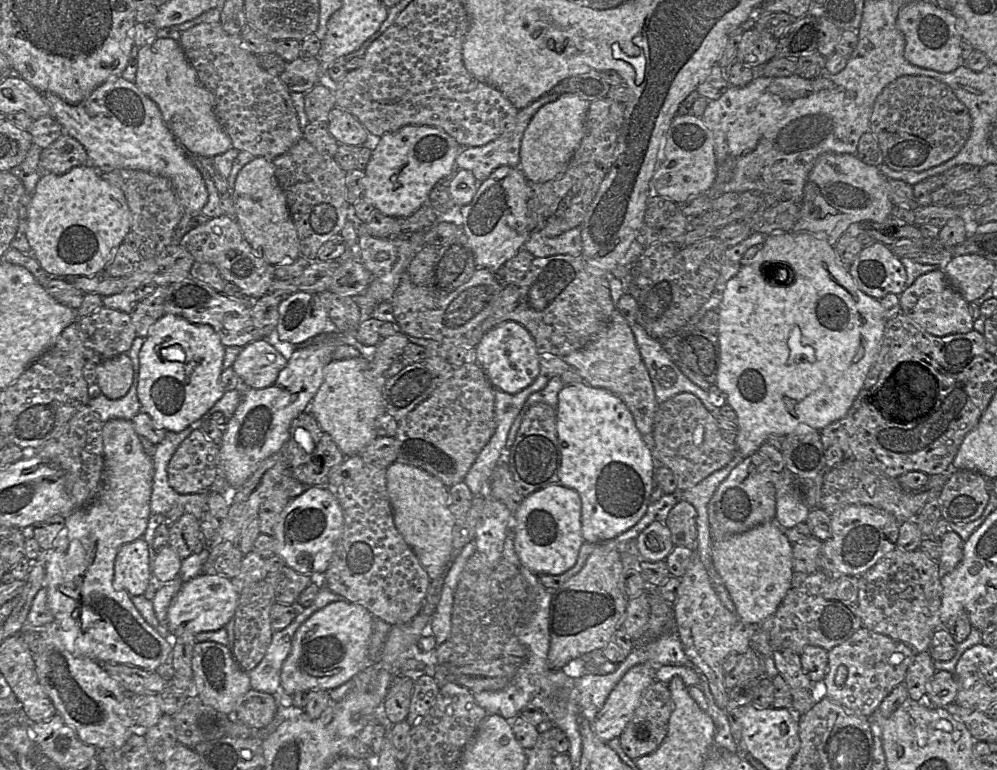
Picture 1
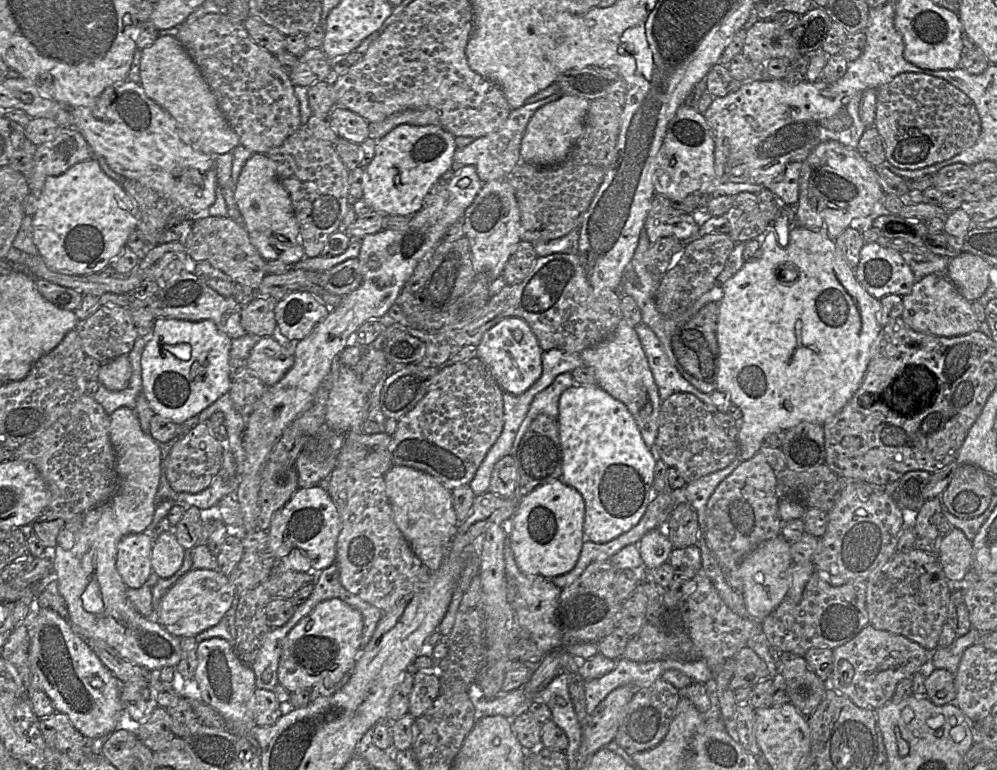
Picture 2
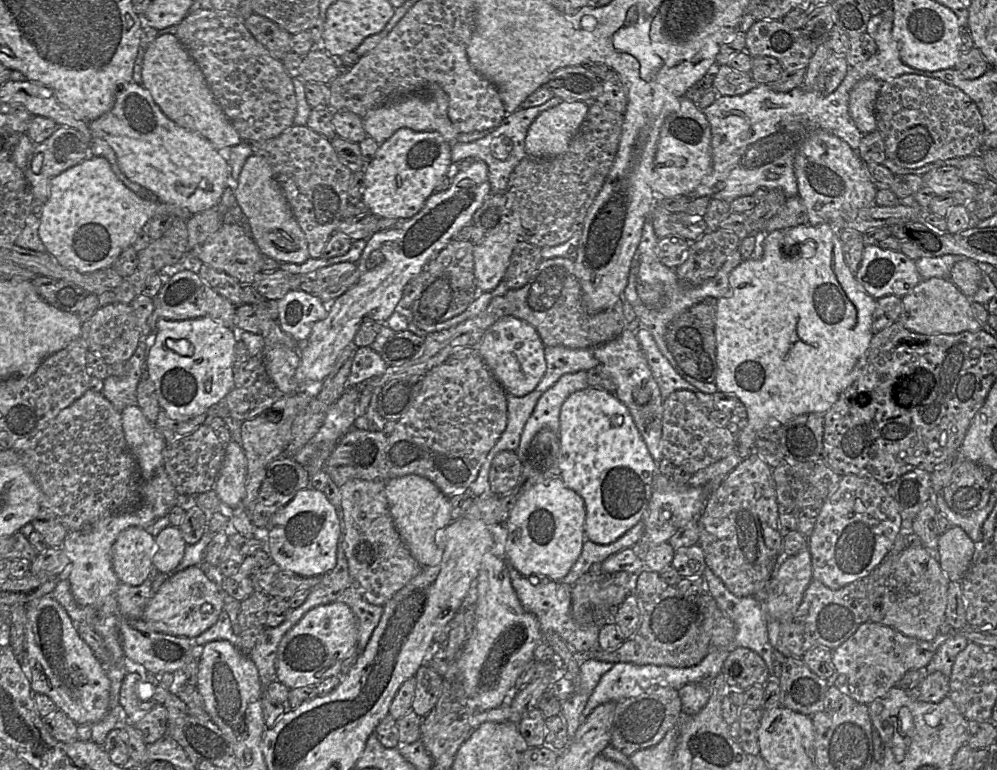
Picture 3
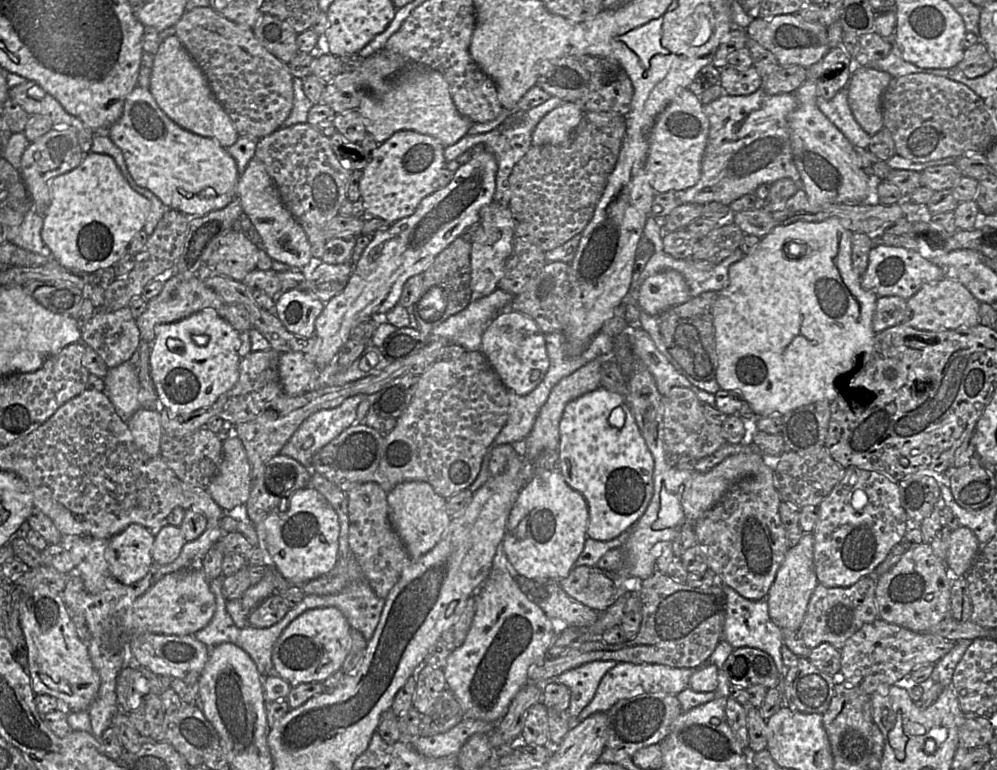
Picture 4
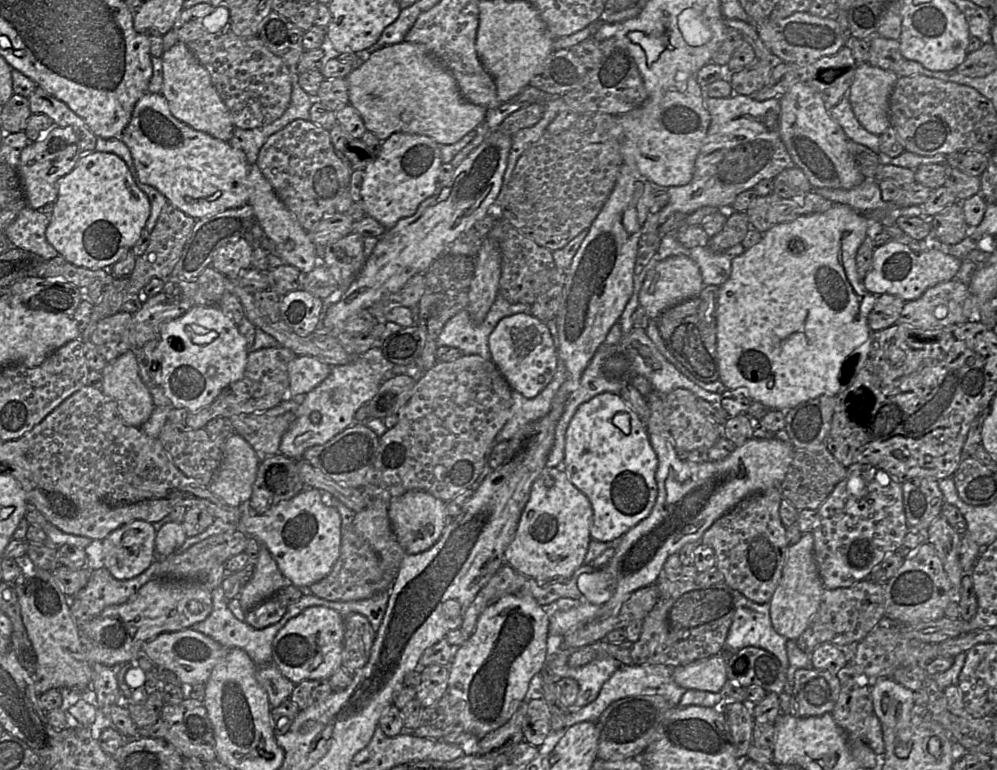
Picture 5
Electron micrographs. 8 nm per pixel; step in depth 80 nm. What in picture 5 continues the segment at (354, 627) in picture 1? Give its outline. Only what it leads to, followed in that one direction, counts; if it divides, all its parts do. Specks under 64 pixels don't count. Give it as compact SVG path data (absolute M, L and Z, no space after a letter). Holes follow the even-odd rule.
M308 607L276 634L271 662L295 685L304 680L329 679L342 665L344 632L344 618L336 610Z

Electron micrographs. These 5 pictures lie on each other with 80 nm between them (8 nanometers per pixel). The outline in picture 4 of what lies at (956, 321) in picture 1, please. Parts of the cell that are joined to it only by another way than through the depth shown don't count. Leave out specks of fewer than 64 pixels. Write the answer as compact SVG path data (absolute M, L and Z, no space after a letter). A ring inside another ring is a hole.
M943 278L926 283L906 300L903 324L918 330L940 331L980 324L979 301L960 282Z

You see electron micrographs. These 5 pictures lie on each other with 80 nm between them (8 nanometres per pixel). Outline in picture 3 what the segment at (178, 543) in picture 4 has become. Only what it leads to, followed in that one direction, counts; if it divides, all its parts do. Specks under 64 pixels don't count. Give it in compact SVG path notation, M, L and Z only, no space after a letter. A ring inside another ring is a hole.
M168 526L161 530L155 537L153 568L162 573L176 568L184 556L186 545L179 528Z

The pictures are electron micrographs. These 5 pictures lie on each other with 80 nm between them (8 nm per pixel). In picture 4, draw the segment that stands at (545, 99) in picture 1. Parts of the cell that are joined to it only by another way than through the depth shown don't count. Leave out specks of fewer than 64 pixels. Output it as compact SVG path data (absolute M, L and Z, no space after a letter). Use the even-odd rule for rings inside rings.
M552 96L543 104L524 112L522 115L520 115L520 119L512 126L498 126L496 129L488 133L477 135L465 135L455 144L446 146L444 148L445 161L449 163L455 160L458 156L463 154L468 149L474 147L475 145L483 144L485 147L485 151L492 153L497 162L494 201L501 201L507 189L508 178L512 172L513 167L528 152L528 150L532 146L532 133L535 127L547 113L557 108L562 103L563 101L560 98Z

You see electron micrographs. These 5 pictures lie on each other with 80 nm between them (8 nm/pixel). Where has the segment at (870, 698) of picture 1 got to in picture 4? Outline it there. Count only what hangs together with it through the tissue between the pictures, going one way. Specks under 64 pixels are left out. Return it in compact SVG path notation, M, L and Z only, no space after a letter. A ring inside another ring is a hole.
M877 618L864 624L846 640L840 649L841 669L838 674L842 675L843 683L871 696L879 689L887 689L896 682L907 680L917 665L935 664L954 647L956 642L929 633L916 633Z

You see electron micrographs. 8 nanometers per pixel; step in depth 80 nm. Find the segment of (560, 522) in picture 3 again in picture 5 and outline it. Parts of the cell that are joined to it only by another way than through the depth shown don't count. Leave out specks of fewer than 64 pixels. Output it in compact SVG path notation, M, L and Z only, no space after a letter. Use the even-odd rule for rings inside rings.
M545 467L534 480L514 535L504 552L505 562L521 574L537 581L569 578L582 564L591 540L593 510L588 498L567 478L564 470Z

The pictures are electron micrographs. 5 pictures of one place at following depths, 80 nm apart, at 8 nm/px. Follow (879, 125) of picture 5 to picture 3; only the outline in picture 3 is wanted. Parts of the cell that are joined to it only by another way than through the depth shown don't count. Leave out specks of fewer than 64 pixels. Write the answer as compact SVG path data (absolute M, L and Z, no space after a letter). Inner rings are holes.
M868 77L860 80L850 92L849 114L864 135L877 129L875 103L881 86L881 81Z

